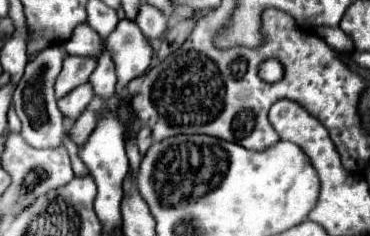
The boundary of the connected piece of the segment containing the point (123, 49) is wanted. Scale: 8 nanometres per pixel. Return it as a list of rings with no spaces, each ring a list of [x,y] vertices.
[[[121,19],[117,29],[105,39],[105,45],[115,63],[117,91],[123,91],[131,79],[143,75],[149,69],[153,45],[141,33],[135,21]]]

